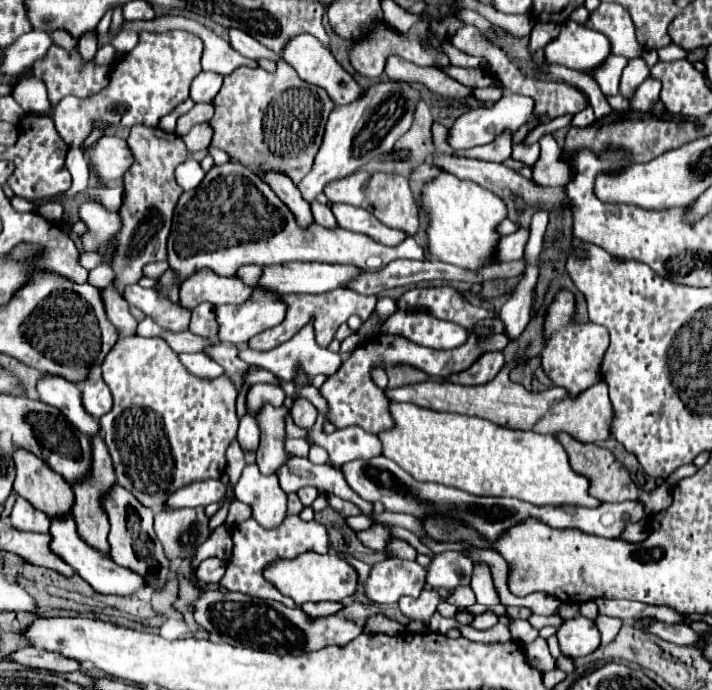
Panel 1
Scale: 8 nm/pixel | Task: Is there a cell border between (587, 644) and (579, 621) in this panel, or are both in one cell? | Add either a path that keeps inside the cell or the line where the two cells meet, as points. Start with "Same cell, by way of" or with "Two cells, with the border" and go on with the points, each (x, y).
Same cell, by way of (583, 633)

